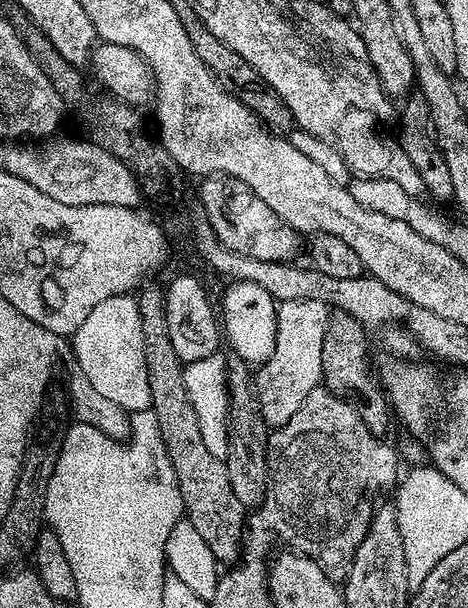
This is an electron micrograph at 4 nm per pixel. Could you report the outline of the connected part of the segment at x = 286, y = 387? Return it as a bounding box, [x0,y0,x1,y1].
[257,299,328,428]

